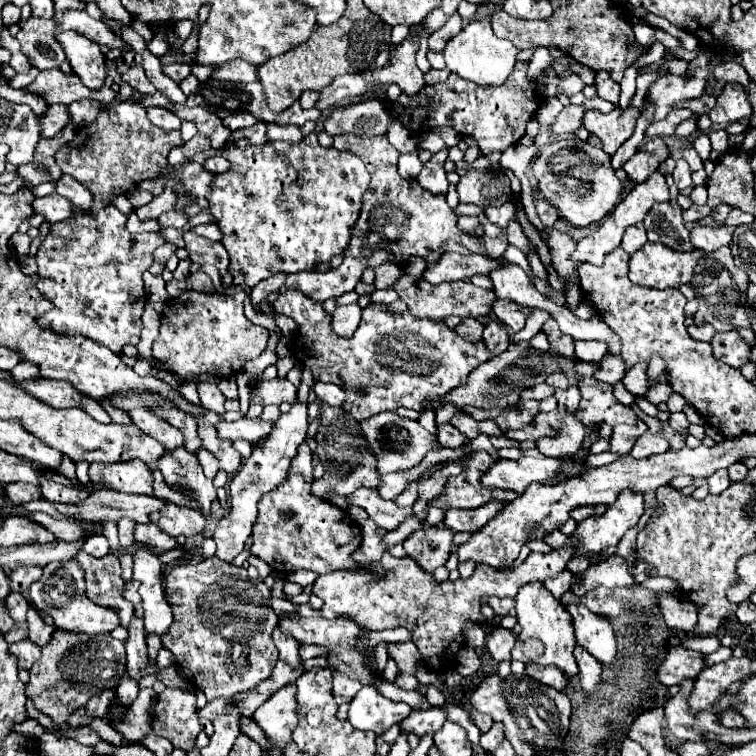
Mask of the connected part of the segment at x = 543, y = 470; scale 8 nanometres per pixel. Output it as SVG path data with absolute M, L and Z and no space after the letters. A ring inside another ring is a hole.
M521 456L517 460L497 460L491 470L481 478L485 486L513 490L517 494L525 492L529 484L547 484L561 470L561 460L557 458L531 458Z

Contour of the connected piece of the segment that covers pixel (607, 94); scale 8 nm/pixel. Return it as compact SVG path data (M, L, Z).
M599 70L599 72L595 74L595 88L597 88L597 94L599 94L603 100L607 100L607 102L611 102L611 104L619 102L619 84L615 84L605 70Z

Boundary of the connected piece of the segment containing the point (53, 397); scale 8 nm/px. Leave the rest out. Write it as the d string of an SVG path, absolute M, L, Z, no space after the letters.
M29 380L19 382L19 388L27 390L41 402L53 408L81 408L81 392L73 388L73 384L65 384L65 380Z

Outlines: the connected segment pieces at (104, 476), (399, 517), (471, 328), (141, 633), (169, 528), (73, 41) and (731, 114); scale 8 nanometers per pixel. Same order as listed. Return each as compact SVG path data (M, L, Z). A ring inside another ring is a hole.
M127 460L121 464L91 464L91 480L107 482L117 492L153 494L153 468L141 460Z
M361 488L345 496L345 500L349 504L361 506L369 514L369 518L383 530L397 528L411 514L411 508L403 508L391 500L383 500L377 490L369 490L369 488Z
M465 318L465 320L459 322L459 326L455 328L455 332L459 336L463 336L465 340L469 340L469 342L477 342L477 340L481 340L483 324L479 320L475 320L475 318Z
M133 618L129 622L129 636L125 640L125 650L127 650L127 672L131 678L141 680L141 668L149 662L147 658L147 642L145 642L145 630L141 618Z
M167 502L165 508L161 508L161 512L153 512L153 516L149 516L153 524L157 524L161 530L165 530L171 536L195 536L203 530L205 518L187 506L177 506L173 502Z
M77 32L57 34L57 40L81 82L91 90L99 90L105 82L105 54L101 46Z
M729 82L723 94L717 97L715 107L709 112L709 117L715 124L739 122L747 120L753 114L753 108L747 100L747 92L741 84Z

